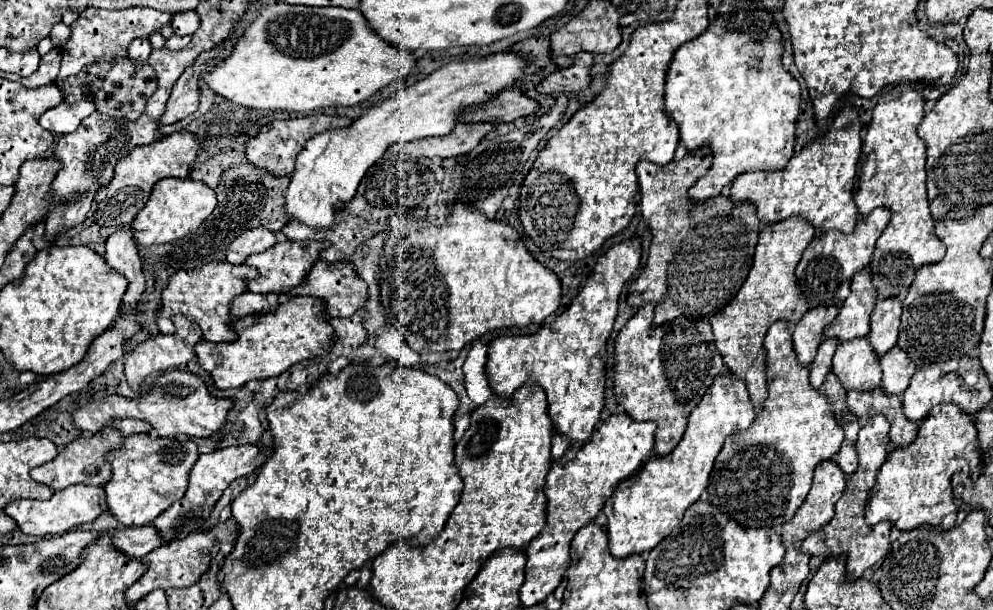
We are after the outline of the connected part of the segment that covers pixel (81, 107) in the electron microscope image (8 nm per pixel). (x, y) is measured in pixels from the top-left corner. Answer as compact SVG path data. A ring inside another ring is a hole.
M63 101L57 107L45 111L45 115L41 115L41 119L39 119L39 125L55 135L73 133L81 125L81 121L95 111L97 111L97 107L89 101L79 101L79 103Z

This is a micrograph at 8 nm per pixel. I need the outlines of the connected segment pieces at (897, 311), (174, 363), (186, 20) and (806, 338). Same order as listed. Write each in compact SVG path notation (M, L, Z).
M885 299L877 303L871 313L871 331L867 335L877 357L883 357L897 343L899 333L899 317L901 317L901 301Z
M177 315L173 317L173 323L175 323L175 333L173 335L157 335L157 337L151 337L147 339L145 343L139 343L131 353L129 357L125 359L125 377L127 377L127 383L131 385L133 391L141 391L143 383L147 381L147 377L153 377L153 375L159 375L159 373L165 373L169 369L175 369L179 365L187 365L189 361L193 361L197 355L195 355L195 343L201 341L201 327L197 327L197 323Z
M187 11L187 13L177 13L173 19L173 31L177 35L193 35L199 27L199 17L195 11Z
M815 307L793 329L793 349L799 365L811 365L825 327L835 319L837 307Z

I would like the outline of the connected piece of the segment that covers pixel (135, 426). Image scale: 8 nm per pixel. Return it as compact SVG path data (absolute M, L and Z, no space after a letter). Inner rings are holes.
M123 419L121 423L117 421L117 423L115 423L115 429L117 429L123 437L127 437L127 435L135 435L135 433L149 433L149 431L151 431L149 423L145 423L145 421L137 421L137 419Z

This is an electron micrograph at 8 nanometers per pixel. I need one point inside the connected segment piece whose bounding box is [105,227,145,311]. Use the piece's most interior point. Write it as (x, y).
(121, 252)

